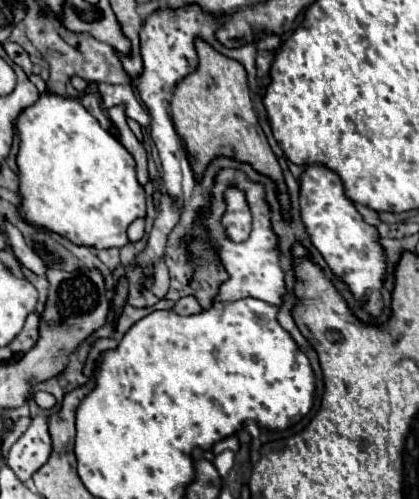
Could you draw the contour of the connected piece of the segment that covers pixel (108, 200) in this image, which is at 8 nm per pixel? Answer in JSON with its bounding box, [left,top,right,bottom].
[16,94,146,248]

